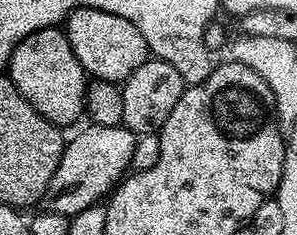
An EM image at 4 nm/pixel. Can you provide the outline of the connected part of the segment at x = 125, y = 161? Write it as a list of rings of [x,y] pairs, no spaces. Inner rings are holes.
[[[97,124],[86,127],[66,143],[59,166],[45,191],[43,208],[46,212],[72,218],[93,205],[100,205],[130,171],[129,163],[139,143],[130,128]]]

